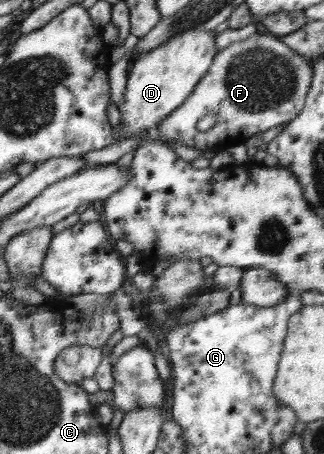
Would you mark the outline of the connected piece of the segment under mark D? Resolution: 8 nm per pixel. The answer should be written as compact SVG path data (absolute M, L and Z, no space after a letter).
M185 30L175 35L166 44L161 44L148 54L134 58L126 83L124 101L118 104L121 126L125 140L139 136L159 126L167 116L182 107L195 90L195 86L206 76L213 58L217 54L216 35L212 32Z

